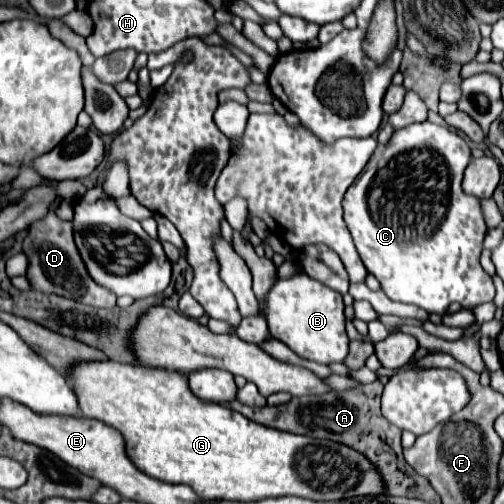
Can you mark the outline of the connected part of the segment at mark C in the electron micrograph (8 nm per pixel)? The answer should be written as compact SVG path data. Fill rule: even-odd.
M430 121L412 123L394 131L386 145L378 145L360 177L348 187L344 195L344 221L364 267L380 281L382 291L392 301L412 303L428 313L444 315L450 303L460 303L472 311L494 299L494 283L478 261L488 231L482 199L466 195L460 187L468 163L470 147L458 133Z

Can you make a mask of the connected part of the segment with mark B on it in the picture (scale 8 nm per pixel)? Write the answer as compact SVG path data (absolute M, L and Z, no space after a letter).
M296 273L294 277L278 279L266 293L264 303L270 335L284 341L298 357L324 365L344 363L350 339L344 329L344 301L340 293L306 273Z

